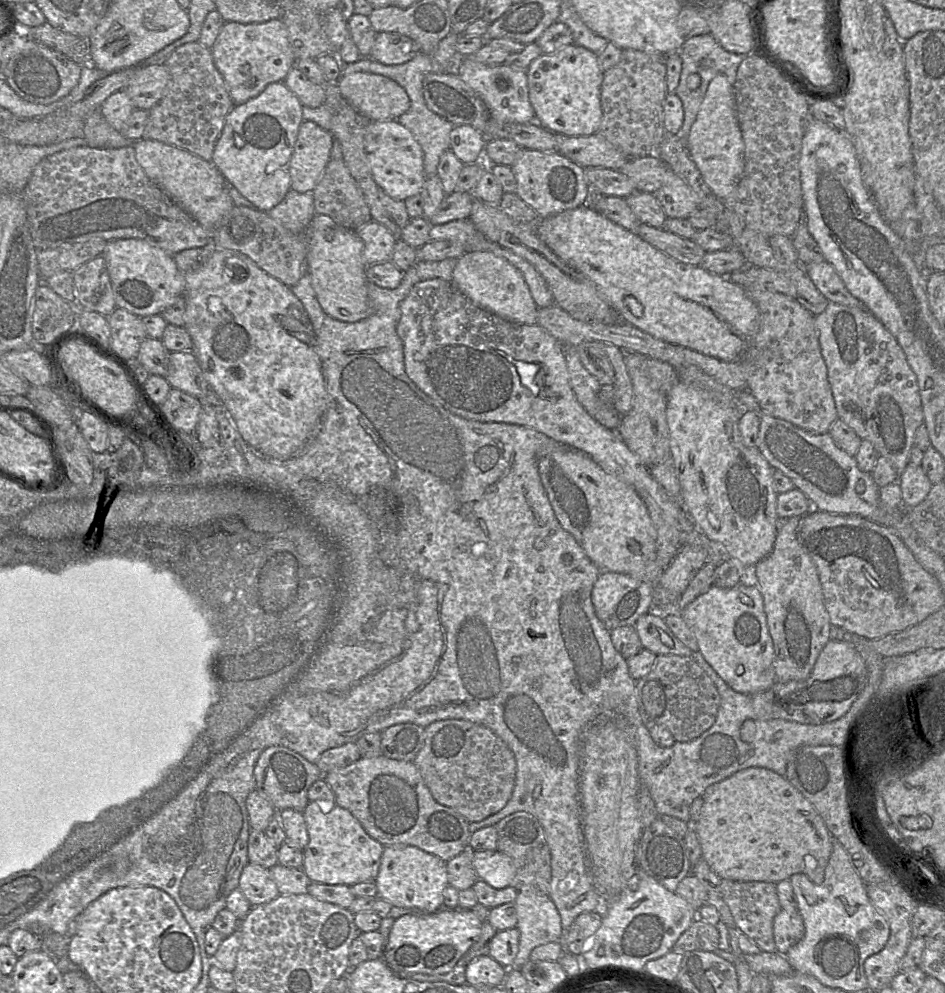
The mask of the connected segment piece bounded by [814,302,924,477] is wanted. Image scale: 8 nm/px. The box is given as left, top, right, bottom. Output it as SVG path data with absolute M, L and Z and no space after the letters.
M829 302L826 309L822 313L814 316L814 324L818 334L821 354L827 367L827 377L831 386L838 418L851 427L861 439L869 440L874 445L879 455L887 458L896 468L899 477L900 473L902 473L910 462L911 449L915 445L916 429L924 423L924 412L917 376L910 367L903 349L891 332L883 325L883 323L867 309L849 307L834 302Z

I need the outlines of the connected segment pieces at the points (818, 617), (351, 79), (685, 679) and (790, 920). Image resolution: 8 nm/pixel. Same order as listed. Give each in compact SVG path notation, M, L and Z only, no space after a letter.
M800 517L779 521L771 553L755 565L769 634L774 646L776 682L806 679L830 640L830 618L817 569L797 538Z
M355 72L342 75L337 85L349 104L372 121L397 120L411 106L405 89L382 75Z
M657 655L652 670L636 680L638 709L644 725L665 726L677 742L699 737L715 722L720 695L709 676L691 658L677 655Z
M782 908L775 916L773 936L777 953L786 955L789 948L797 944L804 934L805 925L797 908Z

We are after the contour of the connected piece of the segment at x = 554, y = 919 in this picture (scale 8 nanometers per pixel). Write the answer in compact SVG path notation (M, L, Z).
M520 889L514 903L520 939L512 967L505 967L507 969L520 969L530 960L534 948L558 941L562 935L560 914L548 894L536 889Z

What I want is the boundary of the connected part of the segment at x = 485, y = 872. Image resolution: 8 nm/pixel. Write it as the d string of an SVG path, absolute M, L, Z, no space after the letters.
M497 849L473 851L473 867L478 879L495 889L511 886L516 875L513 859Z

